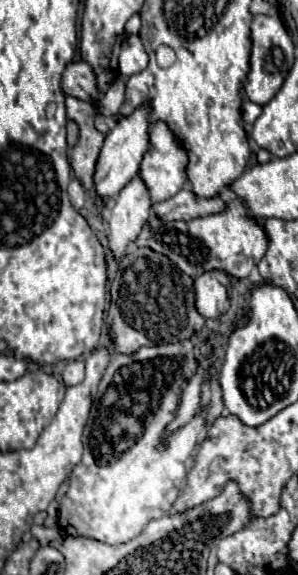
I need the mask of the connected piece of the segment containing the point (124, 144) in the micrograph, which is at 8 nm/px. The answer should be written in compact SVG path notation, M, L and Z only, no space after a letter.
M143 103L131 115L121 117L115 129L105 137L105 145L101 149L97 169L95 169L95 189L105 203L113 195L117 195L123 189L123 185L127 185L127 181L131 181L139 173L141 159L147 153L147 145L149 145L149 127L151 127L149 115L151 115L151 105Z

